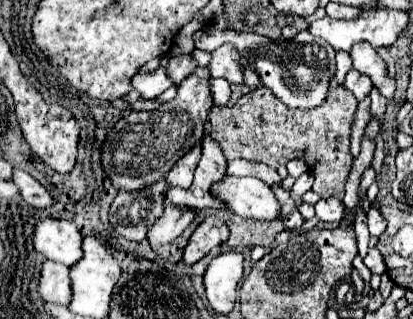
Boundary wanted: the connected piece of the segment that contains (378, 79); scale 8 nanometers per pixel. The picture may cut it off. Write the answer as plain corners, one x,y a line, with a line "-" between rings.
356,43
350,49
352,67
360,71
362,75
368,75
372,83
380,89
380,93
386,97
388,103
396,101
396,85
394,79
386,77
386,63
384,59
368,45
368,43

